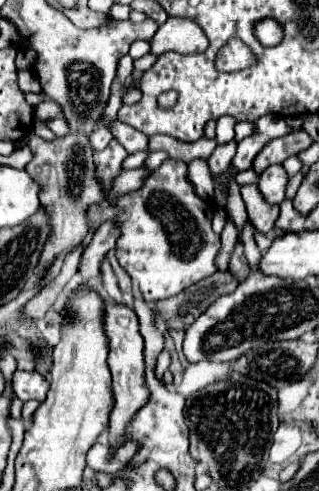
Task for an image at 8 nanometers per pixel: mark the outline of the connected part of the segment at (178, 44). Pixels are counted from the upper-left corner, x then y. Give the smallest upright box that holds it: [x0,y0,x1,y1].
[149,18,209,56]

